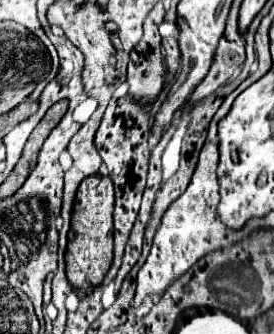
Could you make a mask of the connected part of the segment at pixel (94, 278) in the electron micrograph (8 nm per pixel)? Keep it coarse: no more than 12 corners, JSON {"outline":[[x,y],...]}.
{"outline":[[82,180],[66,246],[74,290],[98,288],[112,264],[114,186]]}

